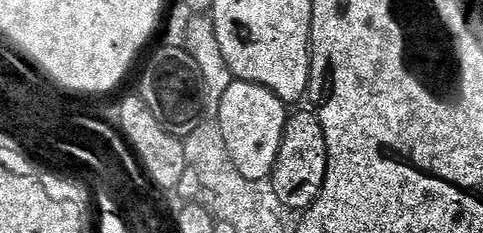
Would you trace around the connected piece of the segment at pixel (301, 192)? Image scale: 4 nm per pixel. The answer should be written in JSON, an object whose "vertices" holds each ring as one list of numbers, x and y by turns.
{"vertices":[[293,110,289,114,288,124,282,133,282,149,278,149,278,161,274,165,270,180,274,193,278,193,282,205,297,213,303,213,314,205,314,201,324,188,328,168,326,137,322,133,322,125,315,110,307,110]]}

